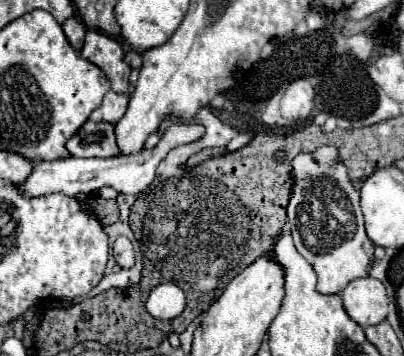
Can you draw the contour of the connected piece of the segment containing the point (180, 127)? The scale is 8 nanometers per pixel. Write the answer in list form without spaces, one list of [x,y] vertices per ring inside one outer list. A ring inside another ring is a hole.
[[[179,122],[169,126],[169,130],[163,134],[159,144],[153,150],[141,150],[137,154],[119,154],[109,158],[61,158],[53,162],[39,162],[33,166],[33,172],[19,184],[19,192],[25,198],[37,198],[61,192],[65,196],[87,196],[97,192],[103,186],[113,186],[117,192],[123,194],[141,194],[155,178],[157,164],[165,158],[165,154],[181,144],[195,142],[203,136],[203,126],[195,122]]]

